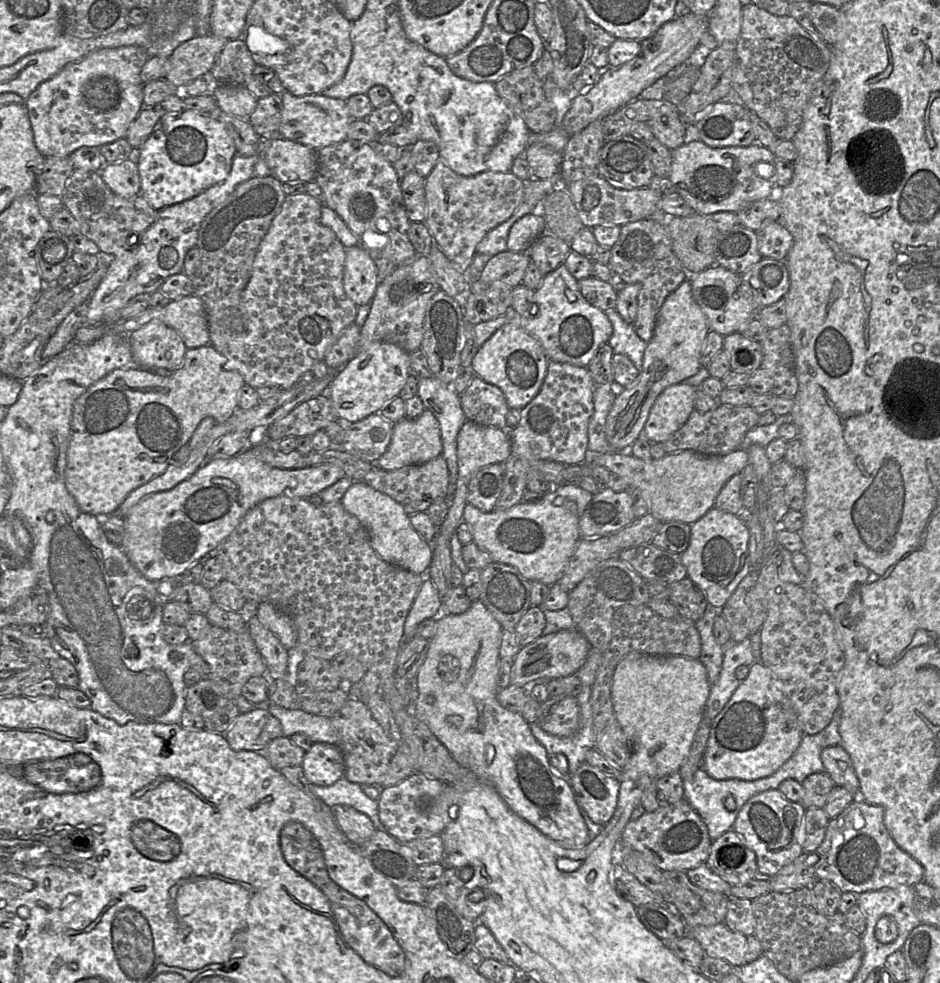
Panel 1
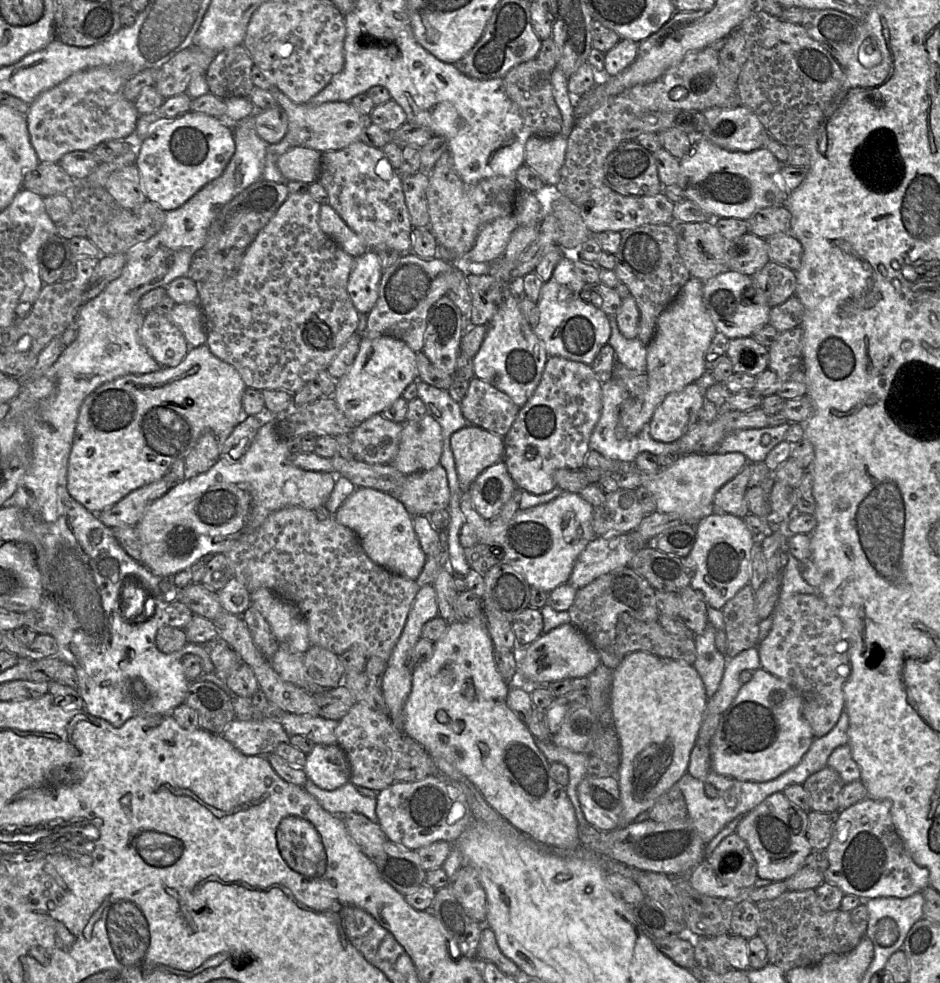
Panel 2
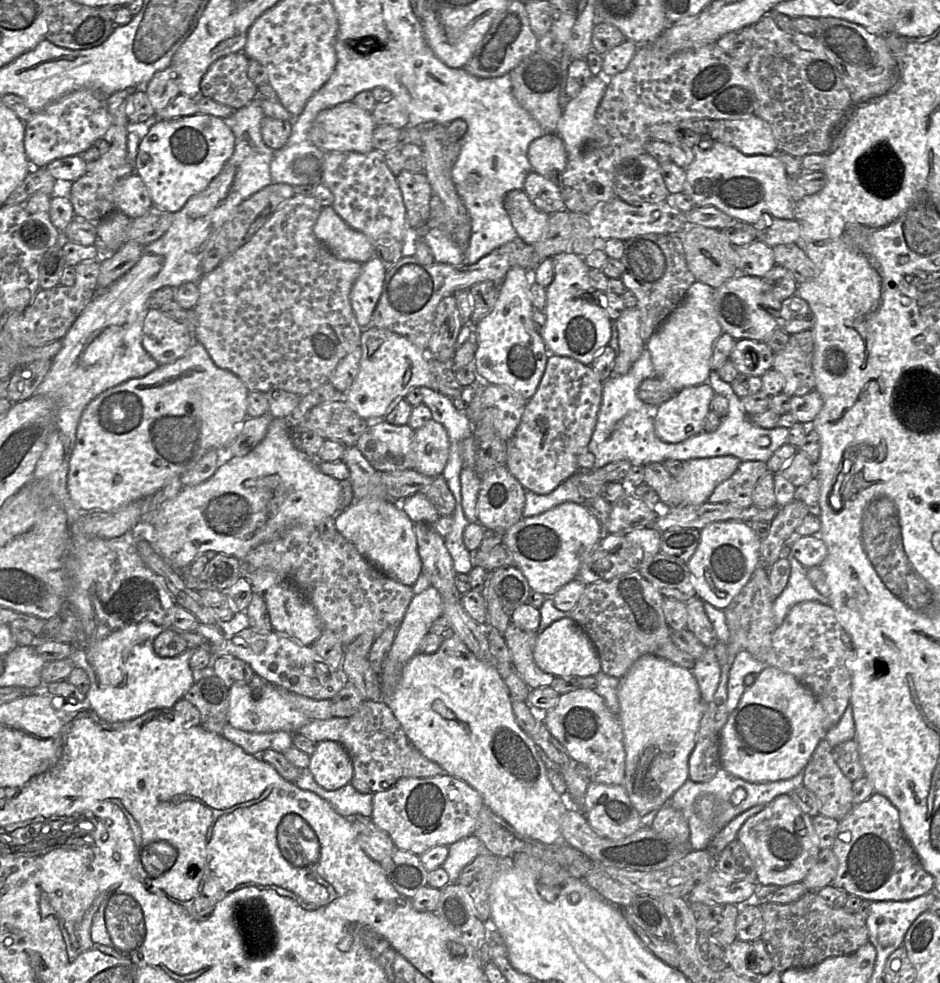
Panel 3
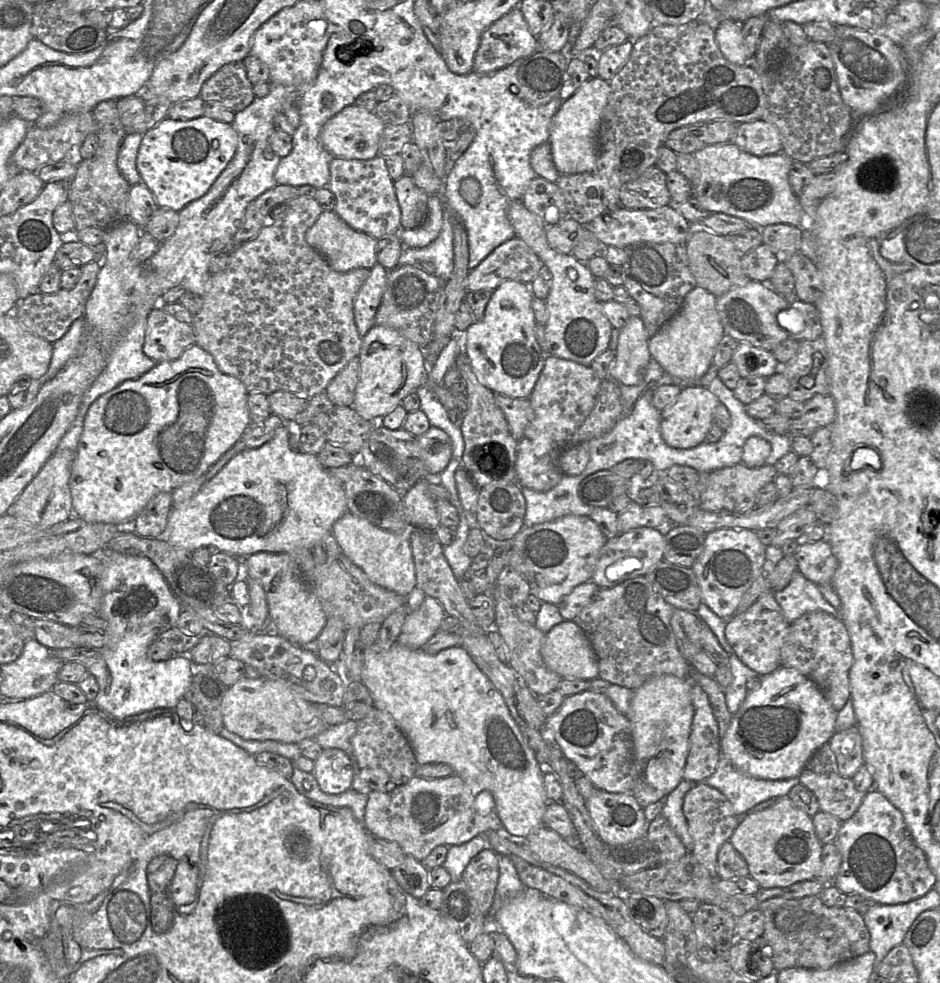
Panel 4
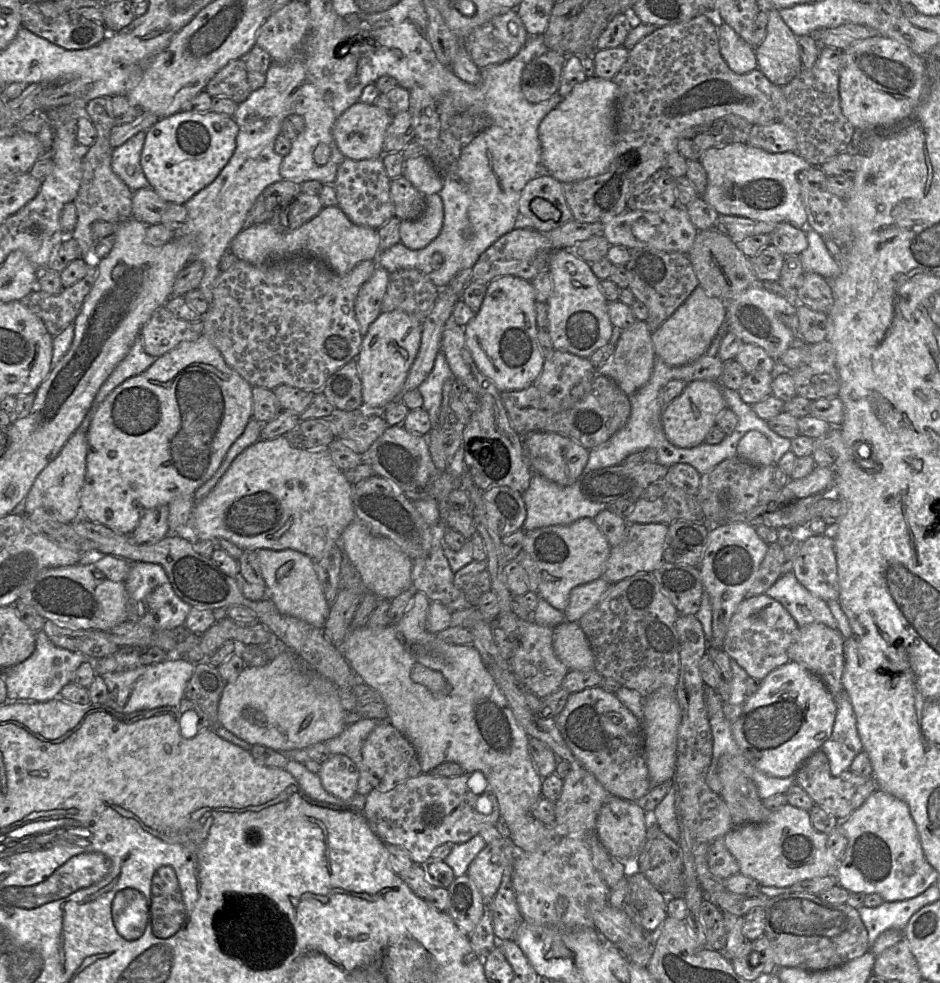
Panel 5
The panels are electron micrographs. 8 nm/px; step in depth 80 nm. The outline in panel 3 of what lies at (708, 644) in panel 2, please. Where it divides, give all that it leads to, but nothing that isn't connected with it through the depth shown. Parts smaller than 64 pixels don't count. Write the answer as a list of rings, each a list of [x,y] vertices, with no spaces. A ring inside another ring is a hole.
[[[705,647],[703,654],[696,659],[694,668],[690,671],[698,682],[703,702],[710,702],[717,690],[721,676],[721,667],[716,658],[715,649]]]

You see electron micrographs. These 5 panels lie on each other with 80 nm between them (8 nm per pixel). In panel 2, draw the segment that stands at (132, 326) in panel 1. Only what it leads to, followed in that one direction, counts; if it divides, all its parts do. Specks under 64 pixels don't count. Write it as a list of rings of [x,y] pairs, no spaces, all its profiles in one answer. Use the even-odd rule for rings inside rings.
[[[198,300],[175,304],[166,316],[183,332],[190,348],[206,345],[204,317]]]

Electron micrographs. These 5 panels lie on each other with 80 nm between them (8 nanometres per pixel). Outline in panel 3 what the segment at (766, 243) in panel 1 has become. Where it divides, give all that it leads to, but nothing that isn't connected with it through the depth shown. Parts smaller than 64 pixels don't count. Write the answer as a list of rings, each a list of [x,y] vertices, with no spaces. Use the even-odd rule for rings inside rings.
[[[796,243],[777,245],[773,247],[773,253],[776,264],[789,270],[797,284],[814,278],[813,262]]]

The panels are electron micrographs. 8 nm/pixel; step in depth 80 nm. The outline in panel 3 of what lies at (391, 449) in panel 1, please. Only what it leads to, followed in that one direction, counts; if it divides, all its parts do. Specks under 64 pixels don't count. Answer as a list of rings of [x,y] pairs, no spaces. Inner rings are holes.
[[[430,419],[414,431],[413,450],[414,470],[432,478],[441,475],[450,452],[446,429],[440,423]]]

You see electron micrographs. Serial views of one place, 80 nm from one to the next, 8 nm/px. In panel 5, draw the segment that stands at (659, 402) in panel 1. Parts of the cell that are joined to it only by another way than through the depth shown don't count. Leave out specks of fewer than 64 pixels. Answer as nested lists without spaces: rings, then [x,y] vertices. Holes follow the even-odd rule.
[[[696,380],[687,384],[684,391],[664,407],[662,425],[668,441],[679,448],[694,448],[705,442],[710,430],[716,425],[719,414],[726,408],[720,383]]]

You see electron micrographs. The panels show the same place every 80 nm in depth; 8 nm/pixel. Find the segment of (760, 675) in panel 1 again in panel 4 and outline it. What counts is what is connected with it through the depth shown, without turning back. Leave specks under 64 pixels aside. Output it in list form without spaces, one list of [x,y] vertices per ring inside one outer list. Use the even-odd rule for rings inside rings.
[[[779,667],[761,677],[760,687],[747,692],[721,740],[721,753],[745,774],[768,780],[787,780],[798,777],[814,752],[828,743],[835,734],[837,711],[829,704],[819,687],[798,670]]]

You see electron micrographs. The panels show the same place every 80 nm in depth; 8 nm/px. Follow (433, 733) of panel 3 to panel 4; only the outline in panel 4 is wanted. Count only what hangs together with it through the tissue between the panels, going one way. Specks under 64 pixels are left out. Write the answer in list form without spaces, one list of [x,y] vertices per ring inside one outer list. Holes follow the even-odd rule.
[[[376,641],[364,649],[363,656],[360,682],[369,690],[374,706],[394,718],[410,743],[418,765],[447,764],[455,775],[464,779],[472,793],[490,792],[503,827],[510,835],[526,837],[535,828],[544,826],[542,819],[550,800],[544,789],[543,767],[526,743],[502,694],[461,645],[431,655],[398,642],[382,647]]]

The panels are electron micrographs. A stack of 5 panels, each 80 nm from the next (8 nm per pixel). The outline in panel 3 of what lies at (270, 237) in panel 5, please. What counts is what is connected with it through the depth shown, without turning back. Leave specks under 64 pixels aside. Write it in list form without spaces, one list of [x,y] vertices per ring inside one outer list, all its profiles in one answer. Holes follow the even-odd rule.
[[[323,207],[314,226],[315,237],[337,258],[363,264],[374,254],[374,242],[351,228],[331,207]]]

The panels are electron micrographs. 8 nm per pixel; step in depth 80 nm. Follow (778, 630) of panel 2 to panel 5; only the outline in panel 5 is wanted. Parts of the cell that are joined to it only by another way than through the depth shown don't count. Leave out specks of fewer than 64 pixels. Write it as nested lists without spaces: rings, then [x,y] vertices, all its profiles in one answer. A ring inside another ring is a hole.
[[[812,623],[800,627],[795,640],[788,649],[790,662],[797,662],[811,673],[817,675],[825,684],[834,698],[844,691],[843,673],[845,668],[844,653],[845,638],[837,629],[832,629],[822,623]]]

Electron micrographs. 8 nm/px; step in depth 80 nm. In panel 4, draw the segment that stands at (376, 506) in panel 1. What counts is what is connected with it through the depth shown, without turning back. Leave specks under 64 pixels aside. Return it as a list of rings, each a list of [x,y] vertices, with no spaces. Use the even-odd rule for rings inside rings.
[[[346,512],[332,527],[342,554],[358,566],[373,583],[407,597],[416,587],[415,564],[408,535],[387,532]]]

